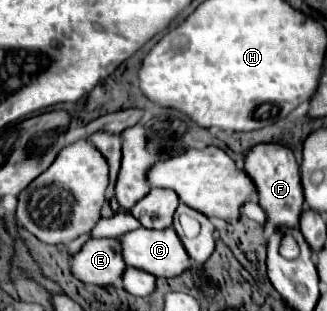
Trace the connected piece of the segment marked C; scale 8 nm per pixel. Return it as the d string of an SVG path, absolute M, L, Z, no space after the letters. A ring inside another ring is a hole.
M137 228L133 232L127 232L121 236L121 244L123 244L123 258L127 262L127 266L135 266L141 268L153 276L179 276L187 270L193 268L193 262L183 246L183 242L179 240L177 232L173 228L165 228L165 230L149 230L149 228Z

